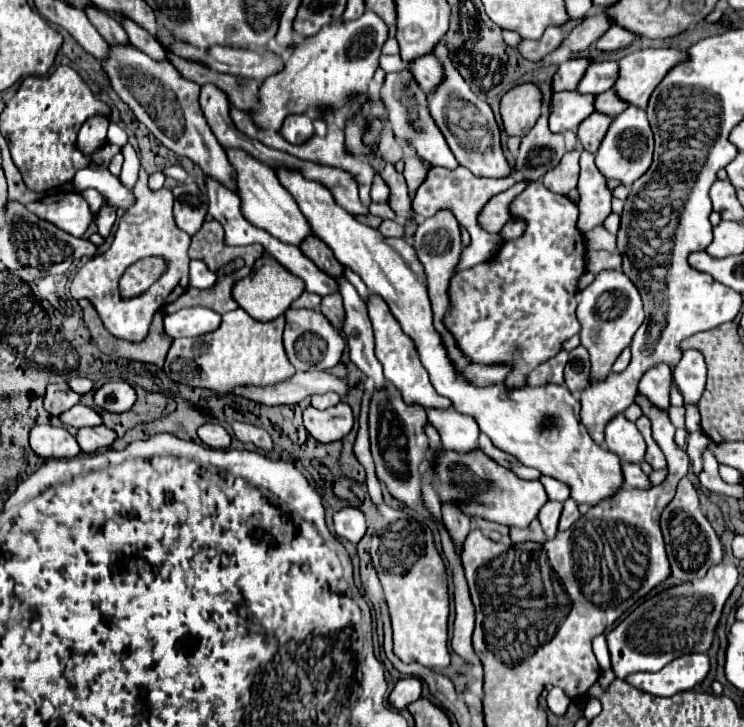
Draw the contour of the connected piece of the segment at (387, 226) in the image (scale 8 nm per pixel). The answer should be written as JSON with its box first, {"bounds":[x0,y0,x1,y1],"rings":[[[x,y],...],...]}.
{"bounds":[378,219,404,237],"rings":[[[386,219],[386,221],[378,227],[378,231],[380,231],[382,235],[386,235],[386,237],[404,237],[404,225],[402,225],[400,221],[390,221],[390,219]]]}

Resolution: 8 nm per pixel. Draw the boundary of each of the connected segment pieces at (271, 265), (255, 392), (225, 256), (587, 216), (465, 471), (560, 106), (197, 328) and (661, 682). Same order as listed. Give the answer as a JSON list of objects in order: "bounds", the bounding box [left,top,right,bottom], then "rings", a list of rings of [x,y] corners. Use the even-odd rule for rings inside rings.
[{"bounds":[232,255,304,321],"rings":[[[262,255],[252,267],[252,275],[238,281],[232,289],[234,301],[256,321],[272,321],[272,319],[284,315],[288,311],[288,307],[292,305],[292,301],[296,301],[300,297],[300,293],[304,293],[304,283],[300,281],[300,277],[292,275],[270,255]]]},{"bounds":[234,371,348,405],"rings":[[[298,371],[294,377],[278,383],[278,385],[242,387],[242,389],[236,389],[234,393],[242,395],[246,399],[258,401],[258,403],[266,403],[266,405],[292,405],[292,403],[300,403],[306,397],[322,395],[328,391],[334,391],[340,397],[346,397],[348,383],[340,377],[324,373],[324,371],[308,371],[308,373]]]},{"bounds":[188,221,262,271],"rings":[[[204,221],[202,229],[192,235],[192,245],[188,249],[190,259],[200,259],[204,261],[210,271],[218,271],[236,257],[242,257],[246,261],[256,261],[262,255],[260,245],[250,245],[250,247],[230,247],[224,243],[224,233],[222,225],[218,221]],[[222,243],[222,255],[216,255],[216,245]]]},{"bounds":[578,151,612,235],"rings":[[[584,151],[580,157],[578,191],[580,191],[578,229],[584,235],[612,213],[612,203],[610,203],[612,193],[606,187],[606,177],[596,169],[594,153]]]},{"bounds":[436,449,548,527],"rings":[[[478,449],[464,455],[454,451],[442,455],[438,461],[436,485],[442,501],[456,501],[460,505],[468,505],[468,515],[478,515],[506,527],[528,527],[530,521],[538,515],[540,507],[548,501],[548,495],[538,479],[520,479],[510,469],[498,465]]]},{"bounds":[550,91,594,133],"rings":[[[578,91],[554,93],[550,129],[554,133],[576,129],[588,115],[594,113],[592,101],[594,101],[594,95],[584,95]]]},{"bounds":[164,307,220,337],"rings":[[[188,307],[164,317],[164,329],[170,337],[198,337],[220,327],[220,315],[206,307]]]},{"bounds":[626,653,710,697],"rings":[[[692,653],[678,657],[656,673],[634,673],[626,677],[632,687],[638,687],[650,695],[668,697],[686,689],[696,687],[708,675],[710,663],[706,653]]]}]

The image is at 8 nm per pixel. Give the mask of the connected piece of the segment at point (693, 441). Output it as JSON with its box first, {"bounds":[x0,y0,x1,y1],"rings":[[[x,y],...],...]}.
{"bounds":[688,429,708,473],"rings":[[[698,429],[696,435],[688,435],[688,457],[692,461],[692,473],[700,473],[702,471],[702,451],[708,445],[708,437]]]}

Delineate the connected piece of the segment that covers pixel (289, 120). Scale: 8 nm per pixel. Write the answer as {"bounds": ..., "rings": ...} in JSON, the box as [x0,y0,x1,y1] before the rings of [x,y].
{"bounds":[280,115,314,145],"rings":[[[292,115],[284,119],[284,125],[280,129],[282,137],[294,145],[304,143],[306,139],[310,139],[314,135],[314,127],[312,127],[312,119],[308,115]]]}

